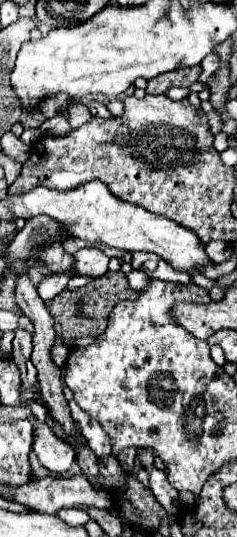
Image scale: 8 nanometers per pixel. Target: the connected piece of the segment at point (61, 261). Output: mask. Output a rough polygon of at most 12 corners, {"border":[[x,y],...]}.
{"border":[[50,243],[40,251],[52,273],[72,267],[72,257],[64,253],[62,243]]}

